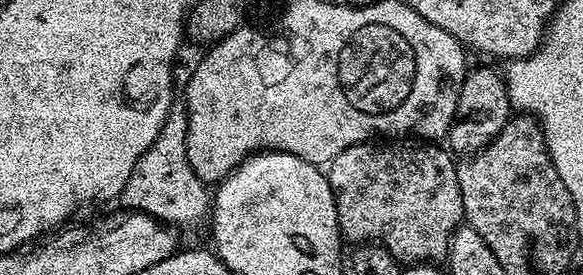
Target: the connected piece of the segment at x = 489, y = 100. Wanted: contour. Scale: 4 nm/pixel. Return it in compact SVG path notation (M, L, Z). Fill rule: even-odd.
M478 67L467 70L466 80L462 83L458 98L457 118L450 124L444 139L449 150L458 157L469 157L487 147L500 129L504 129L507 119L511 118L510 98L506 95L506 81L501 70L494 67Z

